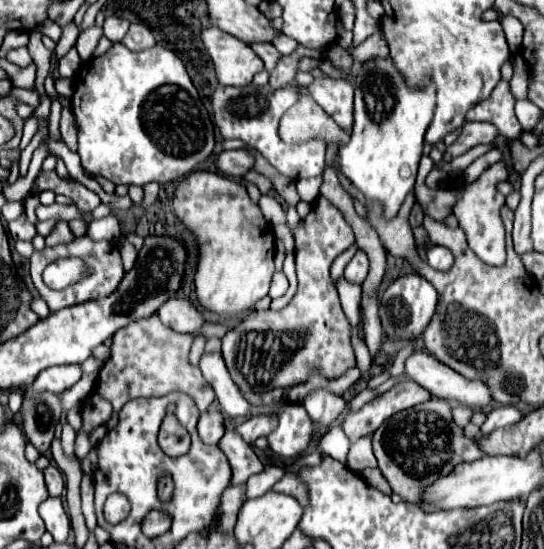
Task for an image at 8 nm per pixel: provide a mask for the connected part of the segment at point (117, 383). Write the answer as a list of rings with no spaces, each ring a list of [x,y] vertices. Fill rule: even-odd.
[[[157,315],[129,323],[112,336],[111,357],[105,361],[99,373],[97,393],[113,405],[113,411],[119,413],[123,405],[139,397],[163,397],[171,391],[183,391],[196,402],[200,412],[206,411],[215,400],[212,387],[205,381],[201,371],[187,363],[189,347],[193,337],[171,331],[159,323]]]

